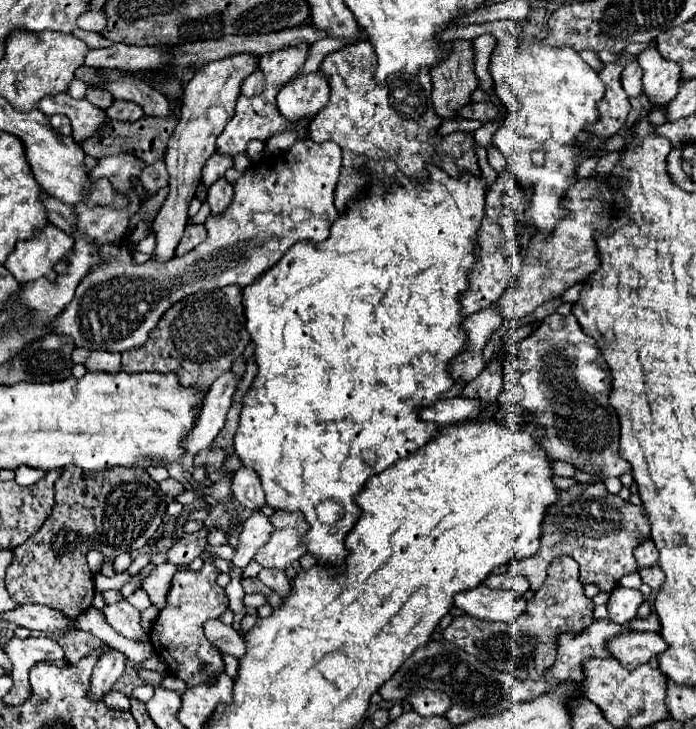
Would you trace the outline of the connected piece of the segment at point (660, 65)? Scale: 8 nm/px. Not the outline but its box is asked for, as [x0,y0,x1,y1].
[638,45,680,107]

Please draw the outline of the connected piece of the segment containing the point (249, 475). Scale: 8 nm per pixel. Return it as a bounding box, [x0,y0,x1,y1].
[232,467,266,509]

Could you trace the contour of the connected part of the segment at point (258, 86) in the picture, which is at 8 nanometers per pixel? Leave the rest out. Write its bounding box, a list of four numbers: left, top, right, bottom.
[242,71,266,97]

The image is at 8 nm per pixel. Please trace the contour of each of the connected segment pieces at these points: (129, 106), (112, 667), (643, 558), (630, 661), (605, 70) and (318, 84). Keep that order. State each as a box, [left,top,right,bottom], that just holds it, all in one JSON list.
[[104,99,144,121],[88,649,126,701],[634,541,658,569],[606,631,666,671],[588,63,630,139],[276,71,328,121]]

